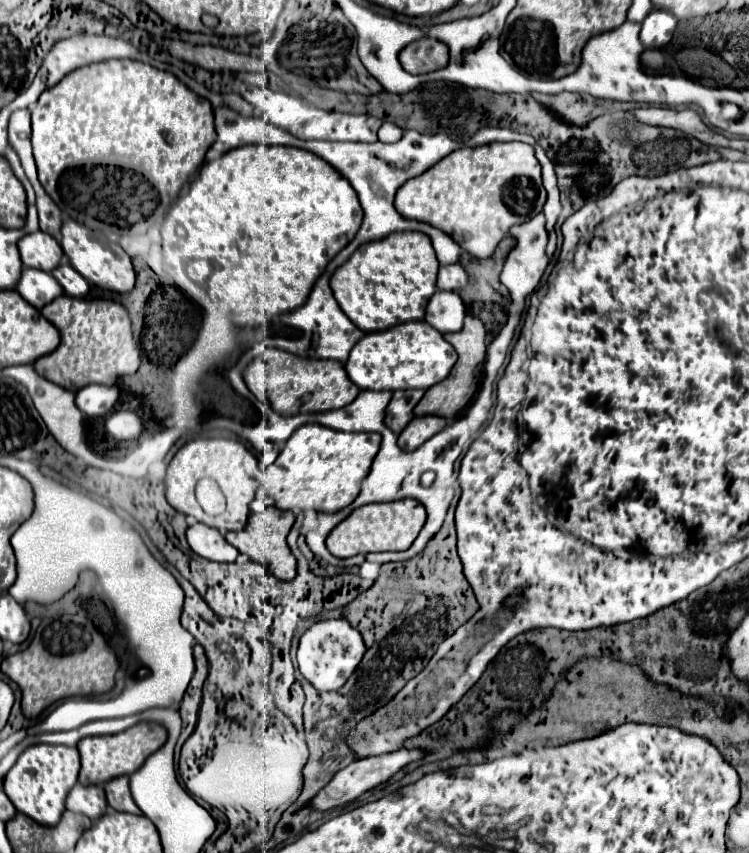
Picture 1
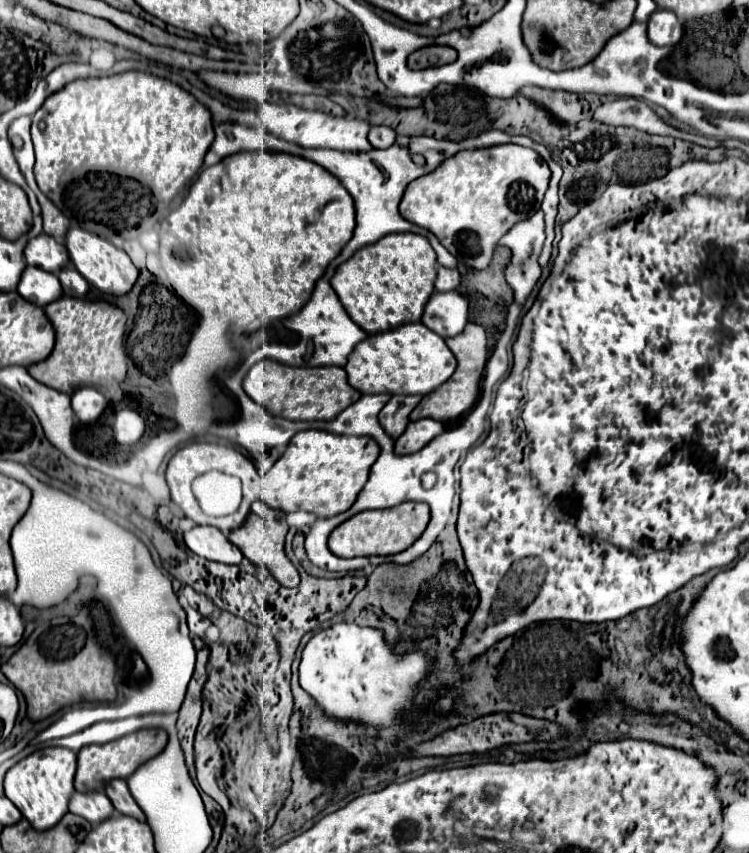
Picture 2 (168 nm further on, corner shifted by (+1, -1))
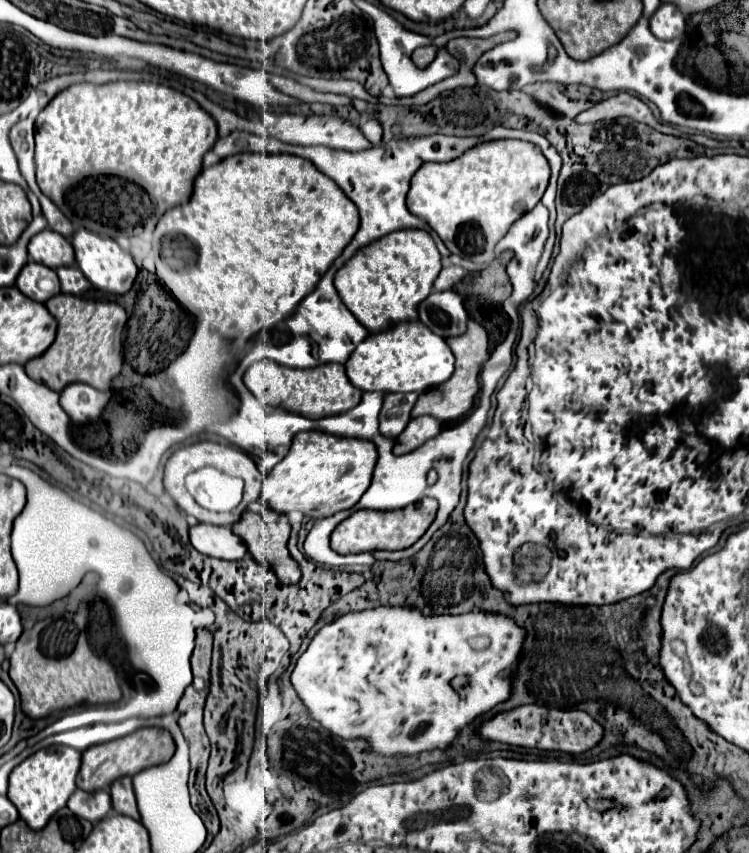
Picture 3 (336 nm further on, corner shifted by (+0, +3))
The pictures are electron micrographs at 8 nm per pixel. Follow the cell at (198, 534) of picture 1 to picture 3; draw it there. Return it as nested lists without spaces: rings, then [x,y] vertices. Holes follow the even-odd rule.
[[[198,523],[190,527],[190,541],[200,553],[228,561],[238,561],[248,551],[240,537],[236,537],[228,527],[218,525]]]

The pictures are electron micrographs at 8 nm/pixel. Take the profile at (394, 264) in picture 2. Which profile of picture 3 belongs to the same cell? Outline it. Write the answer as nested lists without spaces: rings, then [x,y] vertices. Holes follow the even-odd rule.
[[[400,229],[358,249],[356,255],[336,271],[334,287],[354,317],[370,333],[378,333],[402,321],[418,319],[418,305],[432,293],[440,267],[440,253],[428,231]]]

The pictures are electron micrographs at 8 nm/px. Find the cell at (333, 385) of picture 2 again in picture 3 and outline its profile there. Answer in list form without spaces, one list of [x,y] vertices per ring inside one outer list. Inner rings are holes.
[[[262,359],[246,371],[244,385],[256,395],[260,403],[272,407],[284,407],[292,413],[310,419],[320,419],[320,417],[348,411],[356,403],[360,403],[362,397],[362,391],[358,391],[350,383],[350,379],[346,377],[346,369],[340,363],[324,363],[312,369],[292,369],[292,367],[278,365],[276,361],[270,359]]]

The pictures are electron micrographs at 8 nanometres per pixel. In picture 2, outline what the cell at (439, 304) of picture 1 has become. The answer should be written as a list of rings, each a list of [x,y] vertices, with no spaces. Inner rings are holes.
[[[457,291],[433,293],[423,309],[421,323],[447,339],[463,331],[467,323],[467,313],[467,299],[461,297]]]

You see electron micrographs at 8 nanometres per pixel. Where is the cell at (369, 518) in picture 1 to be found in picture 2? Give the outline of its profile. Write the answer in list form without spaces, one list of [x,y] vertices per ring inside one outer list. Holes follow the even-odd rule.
[[[401,503],[391,509],[361,511],[343,521],[329,535],[329,549],[337,557],[371,557],[371,555],[395,555],[411,547],[429,523],[429,505]]]

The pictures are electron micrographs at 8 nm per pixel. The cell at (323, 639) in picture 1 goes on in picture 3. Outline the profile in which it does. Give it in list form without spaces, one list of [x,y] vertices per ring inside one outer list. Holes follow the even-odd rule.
[[[376,607],[360,613],[346,613],[338,617],[336,621],[324,625],[312,639],[310,647],[300,655],[294,671],[292,671],[292,685],[298,691],[302,703],[308,707],[312,719],[316,719],[324,729],[328,729],[332,735],[338,735],[342,739],[366,739],[372,747],[372,751],[380,755],[414,755],[428,749],[446,749],[458,731],[472,723],[478,715],[490,711],[498,703],[508,699],[508,679],[502,677],[502,673],[516,661],[516,655],[520,651],[520,643],[524,641],[524,631],[512,623],[512,619],[502,615],[490,615],[482,611],[472,611],[466,615],[440,615],[440,617],[424,617],[416,609],[408,607]]]

